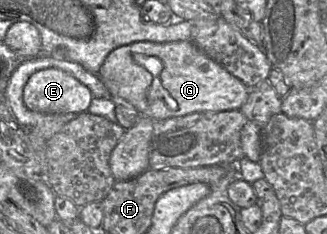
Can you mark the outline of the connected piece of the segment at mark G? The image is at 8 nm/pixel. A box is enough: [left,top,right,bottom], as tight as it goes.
[97,41,250,121]

